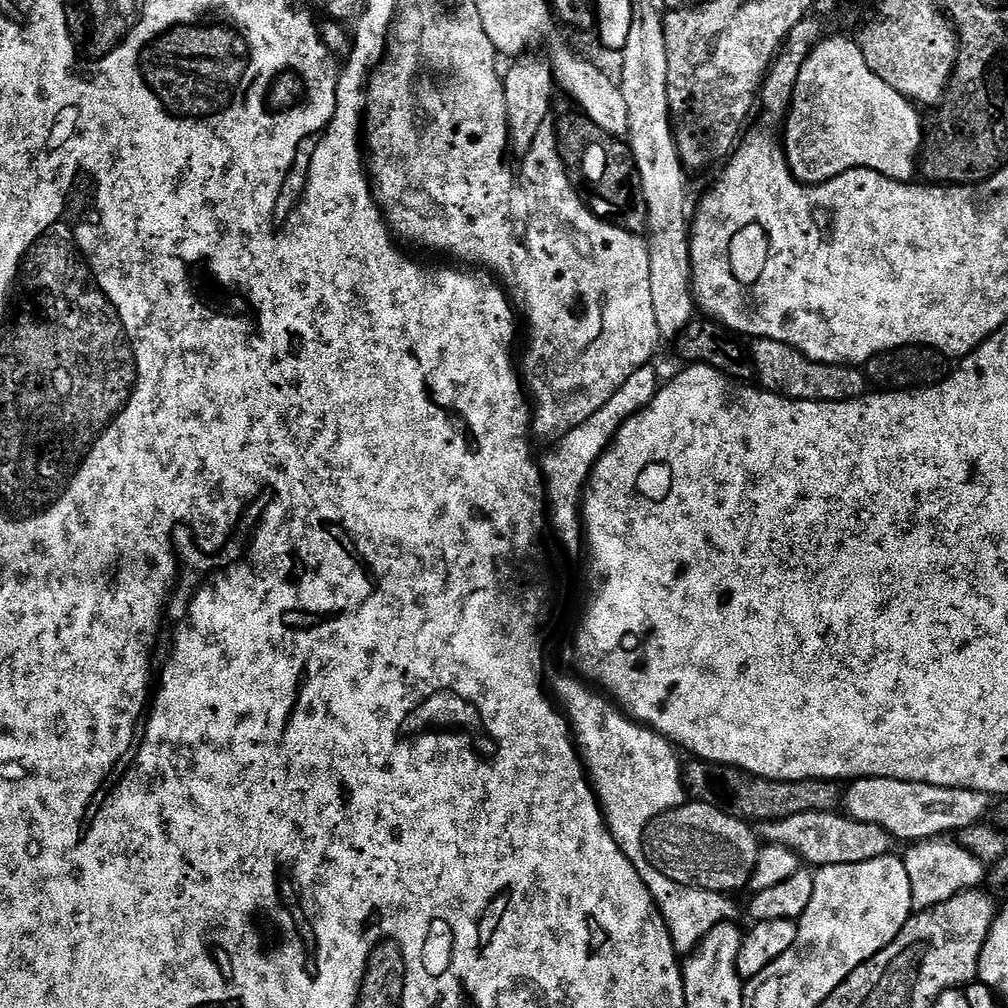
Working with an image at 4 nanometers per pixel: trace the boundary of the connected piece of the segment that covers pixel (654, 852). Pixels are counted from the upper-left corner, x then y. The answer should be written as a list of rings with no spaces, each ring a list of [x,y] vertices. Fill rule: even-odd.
[[[685,802],[677,808],[666,810],[648,823],[648,829],[644,832],[644,849],[652,865],[674,882],[688,884],[691,888],[706,888],[709,892],[732,894],[735,888],[740,888],[747,882],[748,876],[750,880],[749,870],[755,869],[756,860],[760,856],[761,845],[756,844],[758,836],[752,827],[751,823],[732,816],[721,808],[699,802]]]

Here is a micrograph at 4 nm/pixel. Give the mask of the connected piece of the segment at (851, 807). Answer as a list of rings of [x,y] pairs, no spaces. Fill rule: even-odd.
[[[861,776],[859,780],[851,781],[842,796],[842,804],[847,815],[853,816],[858,822],[880,825],[897,841],[908,840],[907,842],[919,842],[940,838],[945,834],[956,834],[969,828],[971,824],[981,823],[987,817],[984,815],[987,812],[989,815],[990,812],[988,800],[990,800],[989,793],[975,792],[969,788],[947,788],[946,786],[914,782],[913,780],[895,780],[894,778],[878,778],[877,776]]]

